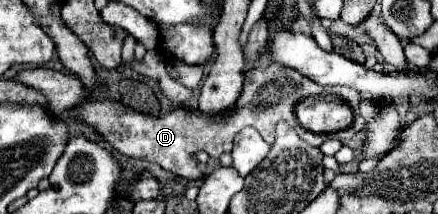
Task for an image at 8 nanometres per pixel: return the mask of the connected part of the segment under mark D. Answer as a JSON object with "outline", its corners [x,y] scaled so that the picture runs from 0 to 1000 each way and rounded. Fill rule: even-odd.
{"outline":[[[614,299],[610,318],[578,318],[578,327],[555,336],[555,411],[550,411],[541,477],[505,533],[468,533],[454,505],[404,495],[400,514],[390,514],[377,542],[345,542],[345,533],[326,533],[308,505],[295,505],[295,486],[285,486],[276,467],[235,467],[235,477],[194,467],[189,505],[171,514],[171,542],[185,570],[212,589],[240,654],[249,654],[258,673],[263,701],[281,710],[285,729],[363,766],[368,785],[395,804],[400,822],[445,841],[445,832],[459,832],[459,804],[450,785],[427,785],[427,729],[441,729],[454,701],[468,701],[482,738],[500,738],[509,710],[527,710],[537,626],[550,617],[559,589],[587,598],[610,673],[628,664],[628,645],[623,645],[628,598],[642,561],[651,561],[660,589],[669,589],[683,617],[683,636],[715,682],[728,682],[733,664],[742,664],[747,636],[769,636],[769,654],[801,645],[806,626],[815,626],[833,598],[833,561],[815,523],[820,467],[824,467],[824,439],[815,439],[815,421],[801,421],[792,402],[767,402],[742,421],[660,318],[646,318],[637,299]],[[740,435],[779,449],[806,505],[811,570],[797,598],[788,598],[779,617],[760,617],[760,626],[719,626],[719,617],[705,617],[678,579],[678,551],[669,542],[669,505],[678,495],[678,467],[687,467],[687,449],[724,449],[724,439]]]}

